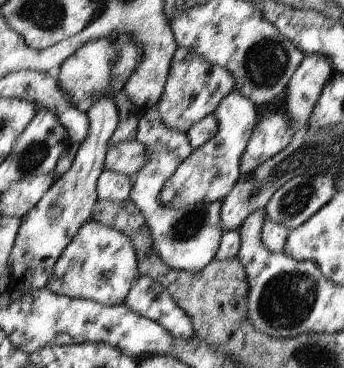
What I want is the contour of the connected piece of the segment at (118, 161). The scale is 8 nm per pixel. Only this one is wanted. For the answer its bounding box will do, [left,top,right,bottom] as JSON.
[105,139,149,177]

